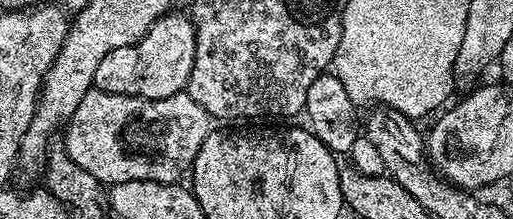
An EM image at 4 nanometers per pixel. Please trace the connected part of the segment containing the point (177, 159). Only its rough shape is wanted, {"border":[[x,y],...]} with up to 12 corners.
{"border":[[97,88],[65,123],[100,183],[178,182],[212,119],[185,92]]}

